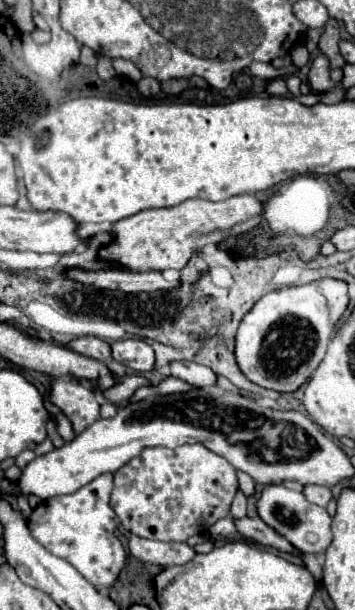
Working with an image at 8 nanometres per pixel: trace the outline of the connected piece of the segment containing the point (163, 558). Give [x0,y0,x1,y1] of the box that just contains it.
[128,536,196,566]

